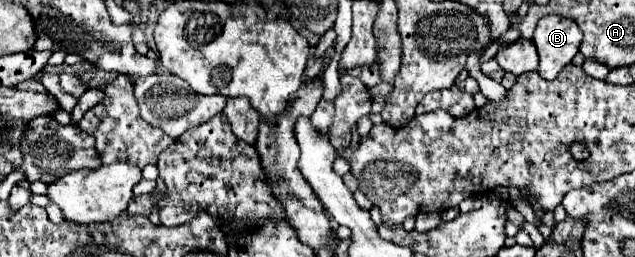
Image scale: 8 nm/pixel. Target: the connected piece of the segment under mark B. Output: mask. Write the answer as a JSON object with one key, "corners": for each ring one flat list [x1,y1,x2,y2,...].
{"corners":[[544,16,534,30,532,42,540,56,538,74,544,80,552,80,578,54,582,30,570,18]]}

